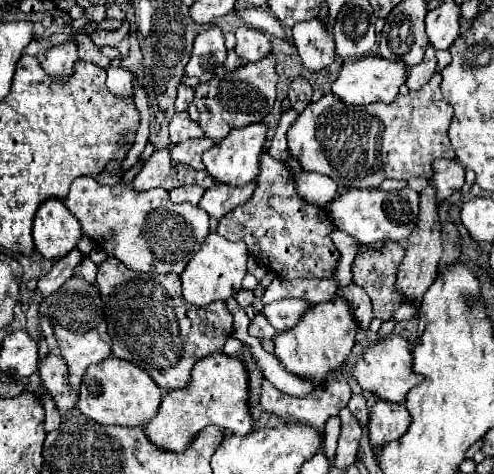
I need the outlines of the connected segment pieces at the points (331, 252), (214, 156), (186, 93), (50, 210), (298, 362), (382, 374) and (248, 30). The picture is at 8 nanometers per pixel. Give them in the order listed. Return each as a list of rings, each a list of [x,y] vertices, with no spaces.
[[[263,155],[265,163],[261,165],[261,175],[257,179],[257,189],[253,193],[253,197],[243,205],[237,207],[235,211],[231,211],[229,215],[225,215],[219,221],[219,229],[217,233],[229,241],[243,241],[247,245],[247,251],[257,257],[267,271],[283,277],[283,279],[299,279],[299,277],[331,277],[339,259],[339,251],[335,249],[333,241],[331,241],[331,231],[335,229],[335,225],[331,223],[331,219],[327,217],[327,211],[315,205],[305,203],[303,199],[299,199],[299,195],[295,193],[295,183],[293,183],[293,175],[291,171],[285,167],[285,163],[277,165],[277,159],[273,159],[271,155]]]
[[[263,123],[247,125],[243,129],[231,131],[223,141],[215,143],[211,149],[207,149],[201,155],[205,171],[211,175],[213,181],[225,183],[225,185],[231,185],[231,187],[251,181],[259,173],[259,161],[257,159],[263,151],[263,145],[265,145],[265,133],[267,133],[267,127]]]
[[[179,85],[177,87],[177,99],[175,99],[175,109],[185,111],[193,103],[193,87]]]
[[[61,199],[45,201],[33,221],[35,249],[51,261],[65,257],[81,239],[79,221],[67,211]]]
[[[333,297],[327,303],[311,305],[295,327],[277,333],[273,337],[275,357],[281,361],[281,365],[287,371],[303,379],[321,381],[323,377],[327,377],[331,371],[337,371],[347,361],[355,345],[355,333],[357,333],[357,325],[353,321],[353,315],[349,313],[349,303],[343,297]]]
[[[391,335],[387,339],[381,339],[377,343],[369,343],[363,351],[361,357],[355,359],[353,367],[349,369],[351,377],[361,385],[363,391],[369,391],[373,395],[377,395],[383,401],[391,401],[391,403],[403,403],[405,395],[411,387],[415,387],[423,377],[415,375],[411,371],[411,363],[413,363],[413,355],[409,351],[409,343],[403,337]]]
[[[239,27],[235,31],[237,35],[237,45],[235,45],[235,53],[245,59],[245,61],[261,61],[265,55],[269,55],[271,45],[269,39],[263,31],[253,29],[253,27]]]

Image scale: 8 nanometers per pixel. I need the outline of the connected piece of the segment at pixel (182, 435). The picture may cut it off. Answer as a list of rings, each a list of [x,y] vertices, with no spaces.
[[[215,353],[195,363],[189,387],[175,389],[163,397],[159,411],[149,421],[145,433],[151,443],[163,445],[167,451],[183,453],[195,435],[207,425],[217,425],[229,435],[247,435],[253,429],[253,417],[249,411],[249,375],[239,357]]]

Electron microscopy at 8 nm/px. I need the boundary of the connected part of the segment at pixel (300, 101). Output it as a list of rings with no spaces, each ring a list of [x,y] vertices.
[[[303,77],[295,79],[289,85],[289,101],[297,113],[301,113],[311,103],[311,95],[313,95],[313,87]]]

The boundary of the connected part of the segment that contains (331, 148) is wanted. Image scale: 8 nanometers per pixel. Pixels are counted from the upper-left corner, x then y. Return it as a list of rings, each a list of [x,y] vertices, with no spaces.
[[[435,73],[427,85],[423,85],[419,91],[409,91],[405,97],[403,95],[397,95],[393,103],[385,105],[385,103],[373,103],[373,105],[367,105],[367,107],[351,107],[351,105],[345,105],[345,103],[339,103],[331,93],[329,95],[323,95],[319,101],[311,103],[295,121],[293,125],[289,127],[287,131],[287,149],[289,153],[301,163],[303,171],[315,171],[315,173],[321,173],[321,175],[327,175],[331,177],[341,189],[375,189],[379,187],[385,179],[411,179],[411,177],[417,177],[417,175],[423,175],[423,177],[431,177],[431,163],[435,159],[455,159],[455,153],[453,153],[453,147],[451,147],[451,141],[447,137],[447,129],[449,129],[449,123],[451,123],[451,115],[453,115],[453,109],[451,105],[443,99],[441,95],[441,89],[439,89],[439,83],[441,83],[441,75]]]

